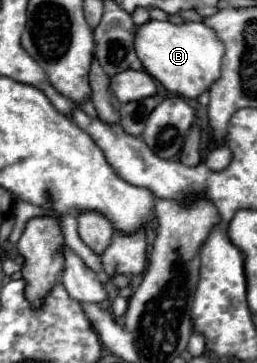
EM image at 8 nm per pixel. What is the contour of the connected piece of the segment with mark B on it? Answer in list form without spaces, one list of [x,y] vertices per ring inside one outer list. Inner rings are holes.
[[[151,19],[147,25],[137,27],[135,51],[149,75],[153,75],[167,91],[177,93],[185,99],[197,99],[221,77],[223,43],[205,23],[171,23]]]

